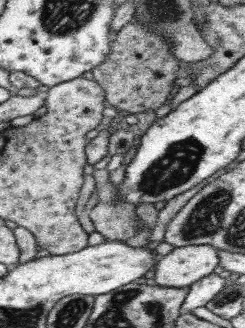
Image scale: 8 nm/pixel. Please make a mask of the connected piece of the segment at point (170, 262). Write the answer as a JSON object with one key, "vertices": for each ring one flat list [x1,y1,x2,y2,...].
{"vertices":[[210,245,176,247,162,256,154,269,156,284,185,288,214,273,219,266,218,249]]}

